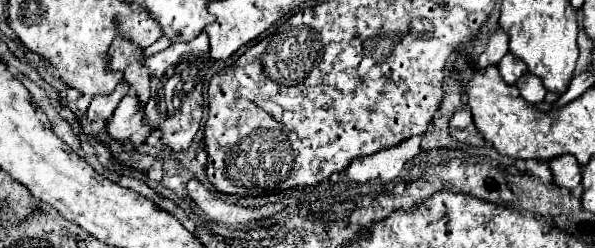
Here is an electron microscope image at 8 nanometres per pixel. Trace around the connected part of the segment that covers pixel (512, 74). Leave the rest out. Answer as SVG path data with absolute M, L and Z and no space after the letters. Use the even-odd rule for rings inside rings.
M506 54L500 62L498 62L498 70L500 70L500 76L508 82L508 84L514 84L524 72L526 72L526 64L518 62L518 58L514 58L514 54Z

